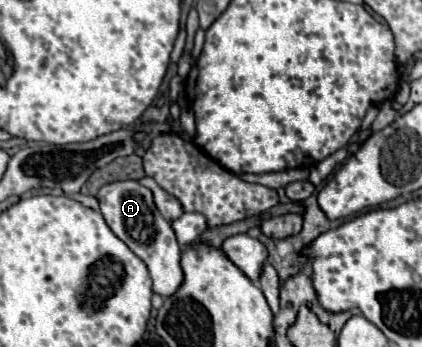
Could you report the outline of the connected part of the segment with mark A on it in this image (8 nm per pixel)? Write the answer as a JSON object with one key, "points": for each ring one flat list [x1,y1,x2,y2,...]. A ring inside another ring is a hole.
{"points":[[137,180,111,182,97,192,97,200,101,204,101,214,107,226,115,232,117,238,121,238,131,248,135,256,139,256,145,262,153,280,153,292,163,298,173,296,183,284,183,270,179,264,181,248,175,240,171,224,155,208,151,190,141,186]]}

